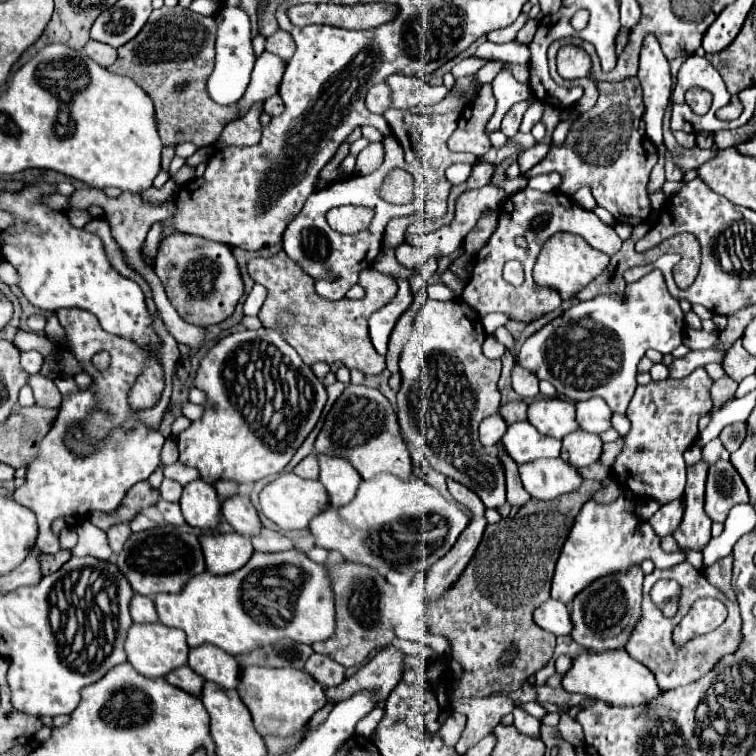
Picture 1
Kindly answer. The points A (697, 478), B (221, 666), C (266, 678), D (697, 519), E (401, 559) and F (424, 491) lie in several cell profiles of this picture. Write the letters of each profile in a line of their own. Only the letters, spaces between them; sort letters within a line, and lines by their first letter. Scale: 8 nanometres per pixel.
A D
B
C
E F

